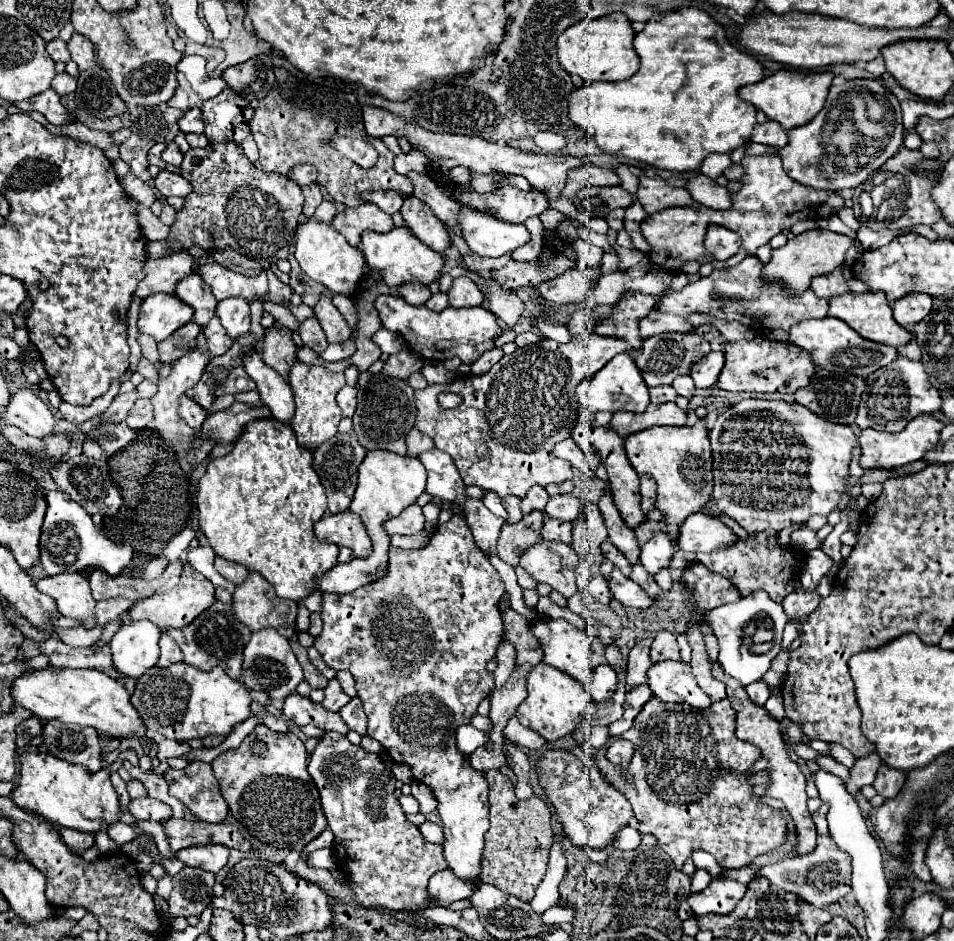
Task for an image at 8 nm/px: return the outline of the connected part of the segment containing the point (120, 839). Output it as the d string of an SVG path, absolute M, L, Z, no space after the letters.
M117 821L117 823L113 823L113 825L107 829L107 835L109 835L119 847L123 847L125 843L131 843L131 841L135 839L135 829L133 829L131 825L125 825L125 823Z

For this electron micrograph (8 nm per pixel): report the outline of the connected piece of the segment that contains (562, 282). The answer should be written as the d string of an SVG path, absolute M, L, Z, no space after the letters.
M577 267L571 271L565 271L561 277L547 281L543 285L539 285L539 295L551 303L557 305L575 305L581 303L593 287L595 277L591 273L579 271Z

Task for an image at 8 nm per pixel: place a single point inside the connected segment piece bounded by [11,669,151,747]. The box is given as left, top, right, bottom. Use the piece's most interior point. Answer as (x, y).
(87, 697)

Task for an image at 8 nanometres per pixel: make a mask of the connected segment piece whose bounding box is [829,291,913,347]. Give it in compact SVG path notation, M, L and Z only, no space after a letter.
M881 291L863 293L863 295L857 295L857 293L837 295L837 297L829 299L829 315L845 321L861 337L865 337L869 341L875 341L875 343L885 343L885 345L891 345L891 347L903 347L913 339L913 335L893 319L891 305Z

